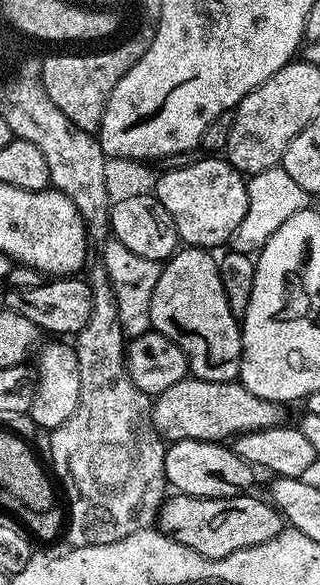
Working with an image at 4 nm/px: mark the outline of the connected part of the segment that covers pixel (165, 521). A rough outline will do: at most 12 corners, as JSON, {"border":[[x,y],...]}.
{"border":[[174,493],[156,523],[209,559],[268,543],[283,515],[254,493]]}

